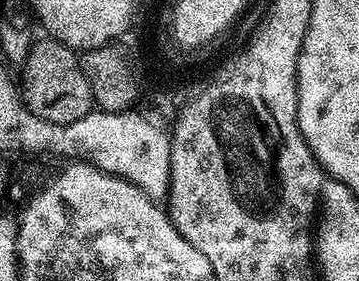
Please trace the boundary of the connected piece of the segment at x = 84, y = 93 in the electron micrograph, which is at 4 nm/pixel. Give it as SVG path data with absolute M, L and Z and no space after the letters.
M45 37L33 44L26 61L26 89L22 95L26 108L36 117L53 123L71 123L80 121L95 106L94 94L90 91L90 82L82 68L82 60L73 47L64 45L59 39Z

